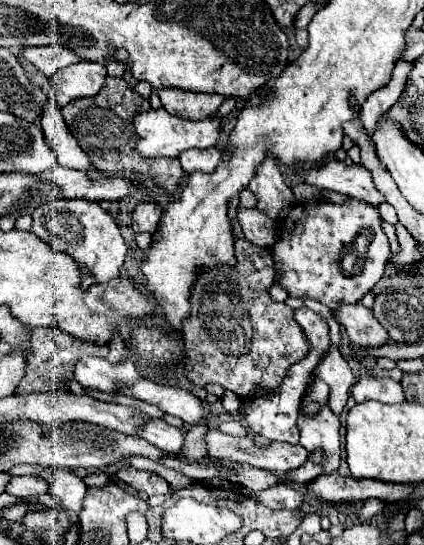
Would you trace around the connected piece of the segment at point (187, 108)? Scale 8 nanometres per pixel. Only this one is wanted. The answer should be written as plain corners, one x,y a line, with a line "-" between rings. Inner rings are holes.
161,89
157,93
167,113
177,115
181,119
191,119
191,121
211,117
225,101
225,97
205,95
205,93
181,93
181,89
165,89
165,91

